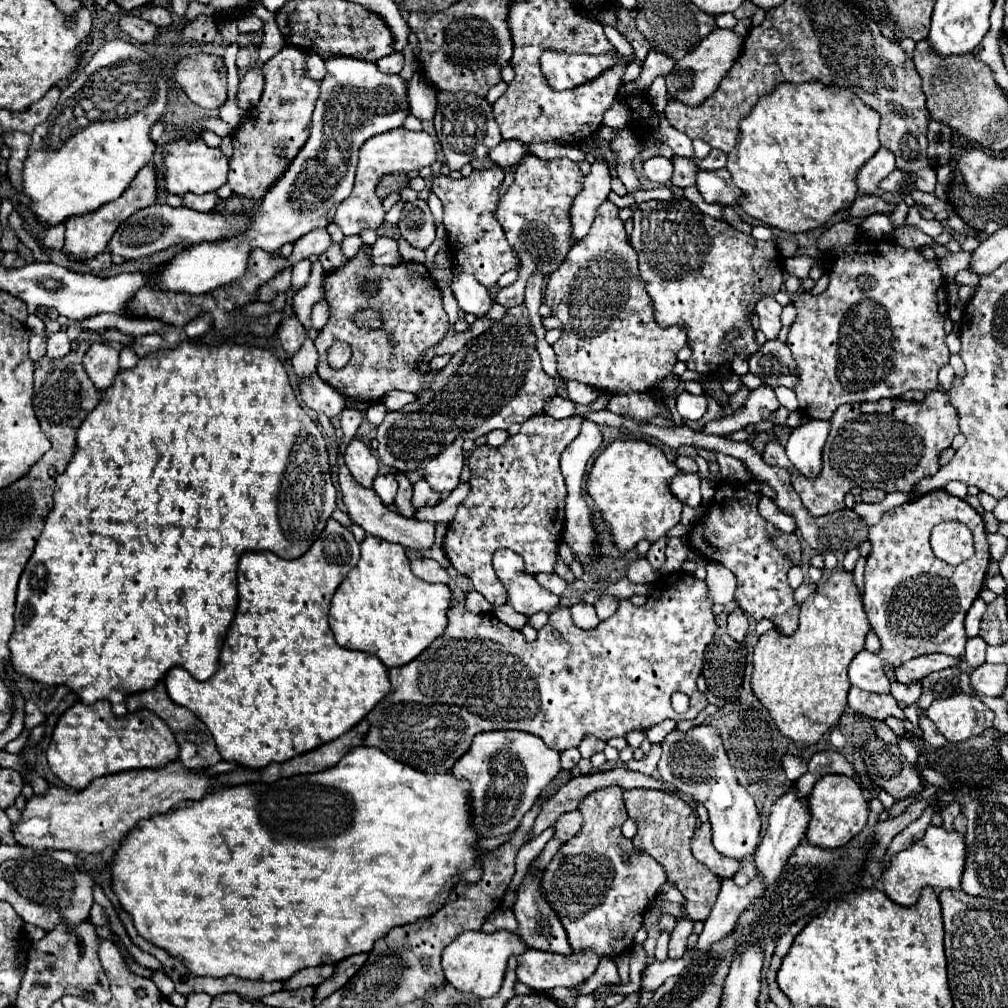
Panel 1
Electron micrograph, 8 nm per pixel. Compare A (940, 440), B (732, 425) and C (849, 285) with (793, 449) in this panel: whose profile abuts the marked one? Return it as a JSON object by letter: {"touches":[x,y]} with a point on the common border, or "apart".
{"A":{"touches":[821,458]},"B":"apart","C":{"touches":[820,419]}}

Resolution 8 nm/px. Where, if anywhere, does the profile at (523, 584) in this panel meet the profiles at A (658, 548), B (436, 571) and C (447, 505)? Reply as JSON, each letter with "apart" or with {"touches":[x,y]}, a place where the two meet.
{"A":"apart","B":"apart","C":"apart"}

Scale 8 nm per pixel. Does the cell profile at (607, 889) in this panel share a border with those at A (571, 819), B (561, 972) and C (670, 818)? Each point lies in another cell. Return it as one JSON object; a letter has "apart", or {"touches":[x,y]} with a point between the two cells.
{"A":{"touches":[581,826]},"B":{"touches":[588,949]},"C":{"touches":[651,857]}}

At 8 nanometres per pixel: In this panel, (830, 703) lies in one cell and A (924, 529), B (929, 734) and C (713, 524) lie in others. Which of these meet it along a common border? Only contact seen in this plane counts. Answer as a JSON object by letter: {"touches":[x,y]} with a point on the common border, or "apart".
{"A":{"touches":[848,667]},"B":"apart","C":{"touches":[796,629]}}

